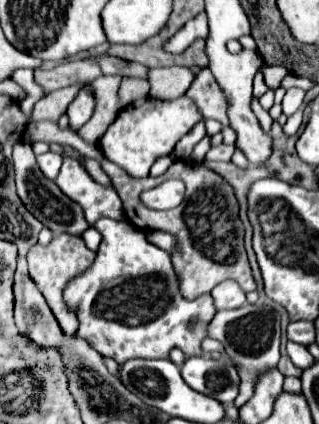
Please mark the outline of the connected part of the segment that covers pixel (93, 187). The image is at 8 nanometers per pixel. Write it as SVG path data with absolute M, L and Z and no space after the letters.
M65 158L61 172L57 176L57 186L71 200L81 204L89 224L95 224L99 218L109 216L115 220L123 218L123 204L113 186L103 186L95 182L89 172L75 158Z

